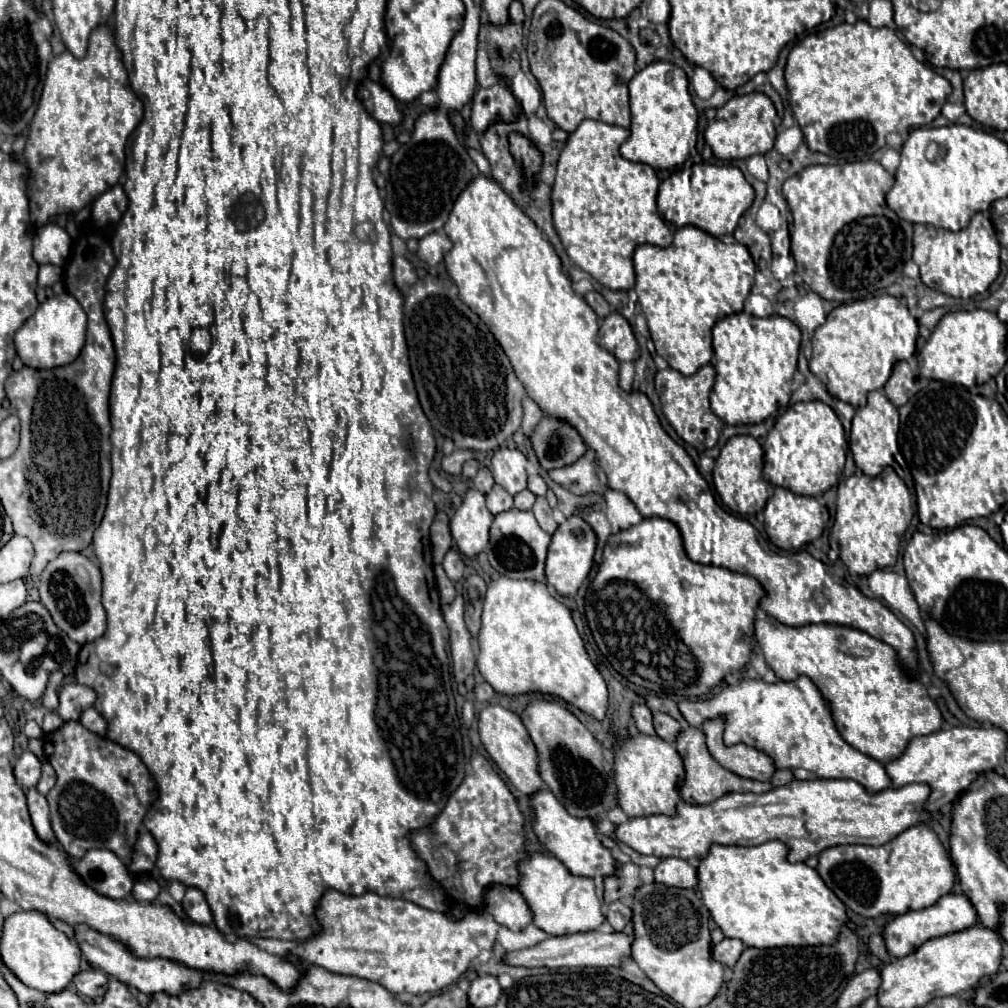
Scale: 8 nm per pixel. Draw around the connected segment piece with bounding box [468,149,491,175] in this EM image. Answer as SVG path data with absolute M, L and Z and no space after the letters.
M468 149L468 153L473 162L478 167L479 172L484 175L490 175L491 173L490 164L489 161L483 155L483 153L475 149Z

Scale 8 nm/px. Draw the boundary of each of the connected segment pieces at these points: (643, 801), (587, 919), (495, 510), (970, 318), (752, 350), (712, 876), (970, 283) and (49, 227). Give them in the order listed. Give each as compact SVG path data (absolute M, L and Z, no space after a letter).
M635 734L627 736L625 740L615 744L615 786L617 786L617 800L621 810L635 818L635 814L675 814L675 802L679 800L679 778L683 778L683 762L671 742L665 742L659 736Z
M529 852L519 864L517 890L533 912L533 924L551 936L567 936L575 932L595 930L603 920L601 900L597 898L593 878L571 874L555 856L543 852Z
M493 486L489 492L487 492L487 508L491 514L499 514L499 512L505 512L505 510L511 510L513 508L513 496L503 490L501 486Z
M973 310L973 312L947 312L931 338L919 352L919 368L921 374L929 380L941 380L949 384L961 386L977 386L995 378L997 372L1007 362L1007 328L997 318L995 312L989 310Z
M747 312L721 318L712 330L714 356L711 364L717 376L711 392L711 410L725 424L759 424L769 417L776 418L783 415L789 407L789 396L793 390L793 374L797 370L799 344L801 344L801 330L787 318L781 316L757 318Z
M771 840L759 846L719 846L713 844L705 858L699 860L697 880L699 892L713 920L727 938L739 938L745 946L771 948L771 946L815 946L835 942L839 928L847 920L845 904L825 886L817 870L807 864L787 862L789 848Z
M977 212L969 226L959 232L917 224L913 234L913 262L919 266L923 284L953 298L969 298L989 288L999 274L999 250L997 234L983 212Z
M49 222L41 226L33 238L33 258L37 264L67 266L71 238L65 228Z

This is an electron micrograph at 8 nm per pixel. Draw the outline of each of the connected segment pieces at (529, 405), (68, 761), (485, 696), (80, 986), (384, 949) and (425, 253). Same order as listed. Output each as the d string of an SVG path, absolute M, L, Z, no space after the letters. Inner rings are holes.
M527 396L527 398L523 400L523 424L521 424L521 432L523 432L525 436L529 436L531 430L533 430L533 426L539 422L539 418L543 418L541 408Z
M65 722L55 732L45 734L43 748L49 764L57 772L57 784L49 790L47 800L51 808L51 826L63 850L73 858L81 858L83 852L91 848L107 848L115 852L123 862L127 862L127 858L131 858L141 818L147 812L147 806L151 806L151 802L157 798L155 782L149 776L147 768L143 766L141 758L113 740L89 732L87 728L81 726L81 722ZM125 794L135 796L135 814L133 814L135 830L131 840L127 838L125 826L127 824L123 808ZM101 822L111 822L115 826L103 826ZM105 836L115 840L101 840ZM117 842L121 842L121 846L95 846Z
M487 682L477 684L473 692L475 692L475 698L477 698L479 702L489 702L489 700L493 698L493 694L495 694L495 692L493 692L493 688L491 688Z
M83 970L73 978L73 984L77 988L77 992L95 998L95 996L103 996L107 990L107 976L101 970Z
M327 890L317 918L323 926L321 932L293 950L293 954L335 974L379 982L393 994L433 994L457 982L481 950L493 950L499 930L499 924L485 910L467 912L461 920L451 920L443 912L373 892L347 896Z
M431 232L419 240L417 256L429 266L437 266L449 250L451 250L451 240L443 232Z

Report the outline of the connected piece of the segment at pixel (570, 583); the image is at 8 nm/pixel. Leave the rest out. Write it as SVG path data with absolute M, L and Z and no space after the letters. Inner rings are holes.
M567 518L553 534L549 552L547 552L547 562L545 562L545 580L551 584L557 594L561 596L575 596L579 586L585 582L591 566L593 566L593 554L595 554L595 532L583 518Z

